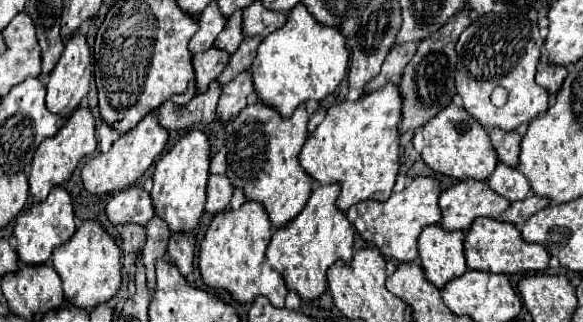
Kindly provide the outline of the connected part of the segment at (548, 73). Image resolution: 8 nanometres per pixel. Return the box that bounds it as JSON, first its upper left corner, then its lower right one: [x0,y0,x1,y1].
[536,62,566,94]

